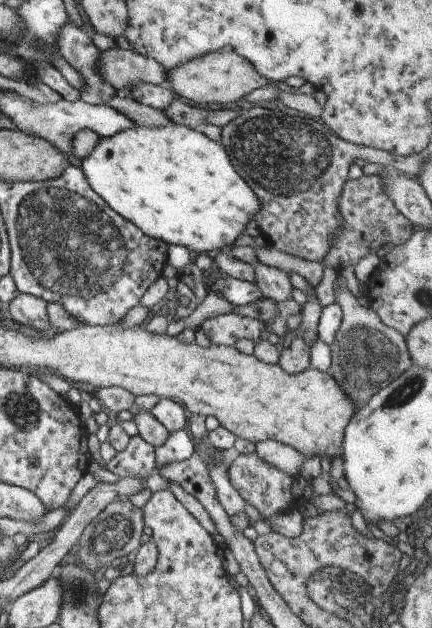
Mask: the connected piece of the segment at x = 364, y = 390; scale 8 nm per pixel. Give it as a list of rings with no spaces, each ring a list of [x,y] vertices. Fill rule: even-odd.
[[[333,281],[334,302],[342,312],[341,326],[330,344],[330,365],[326,370],[333,380],[348,394],[349,400],[363,406],[366,400],[402,372],[413,365],[410,359],[404,336],[385,326],[376,312],[369,307],[361,306],[359,301],[345,286]]]

